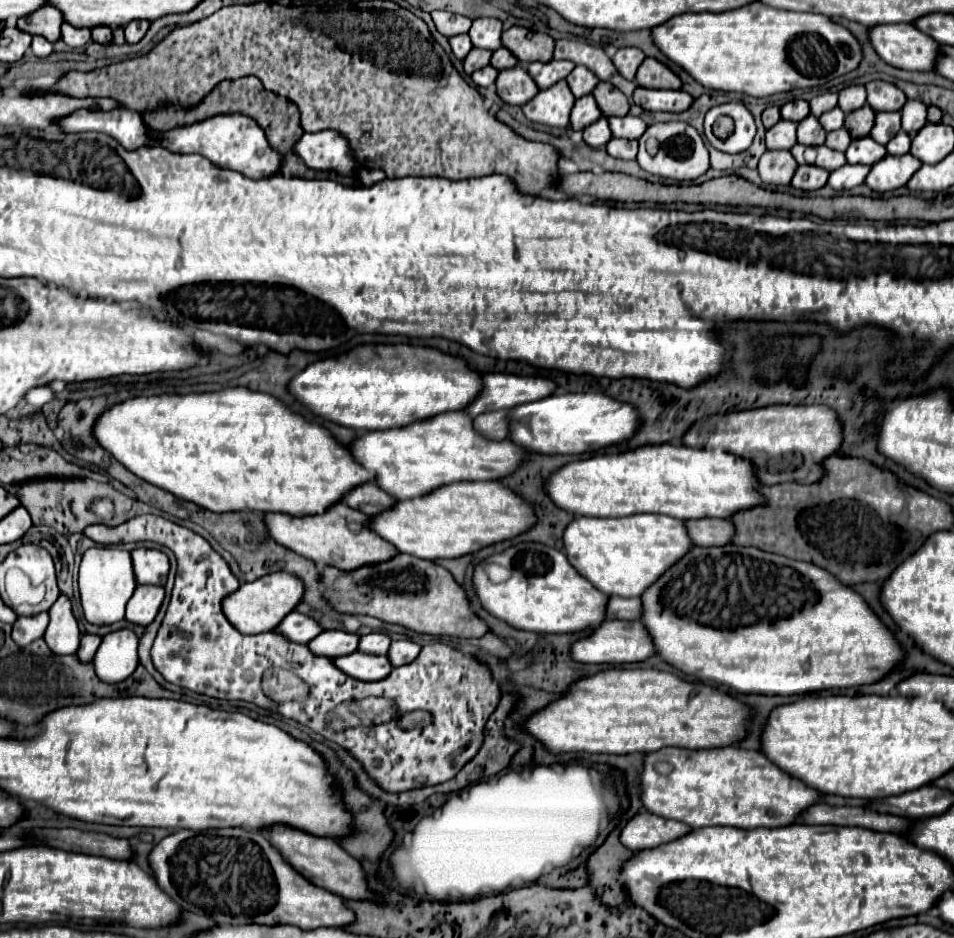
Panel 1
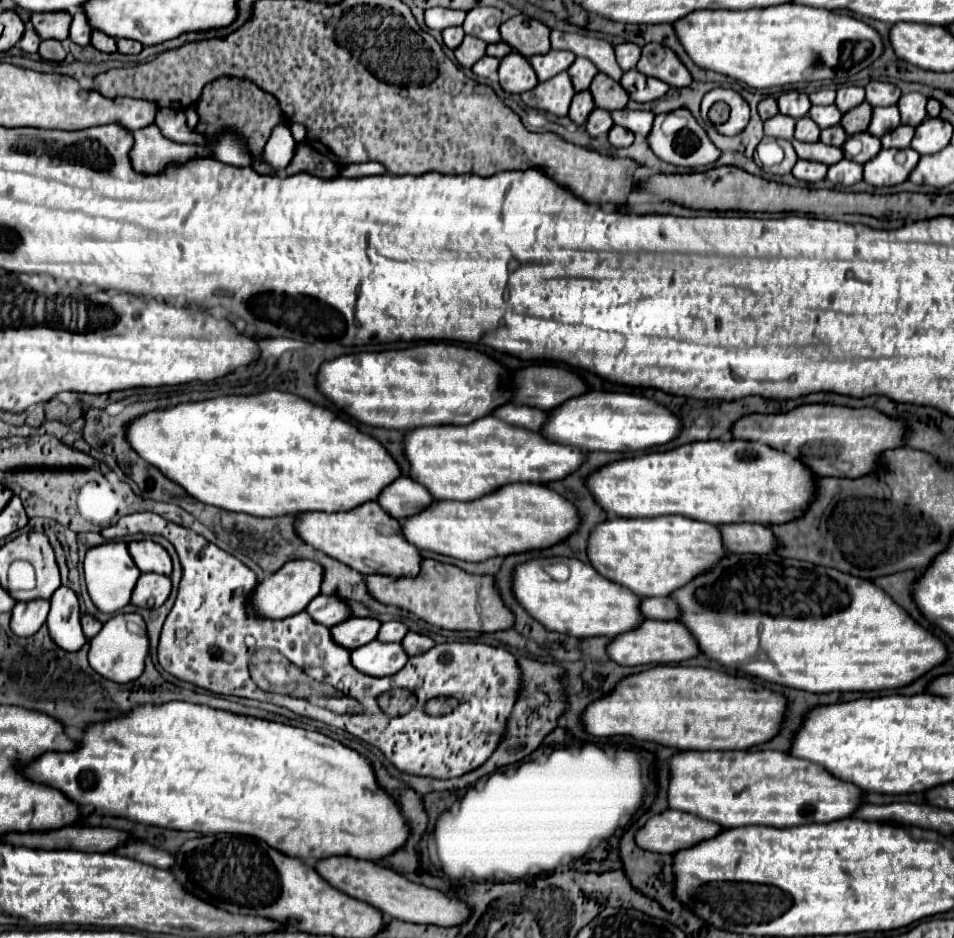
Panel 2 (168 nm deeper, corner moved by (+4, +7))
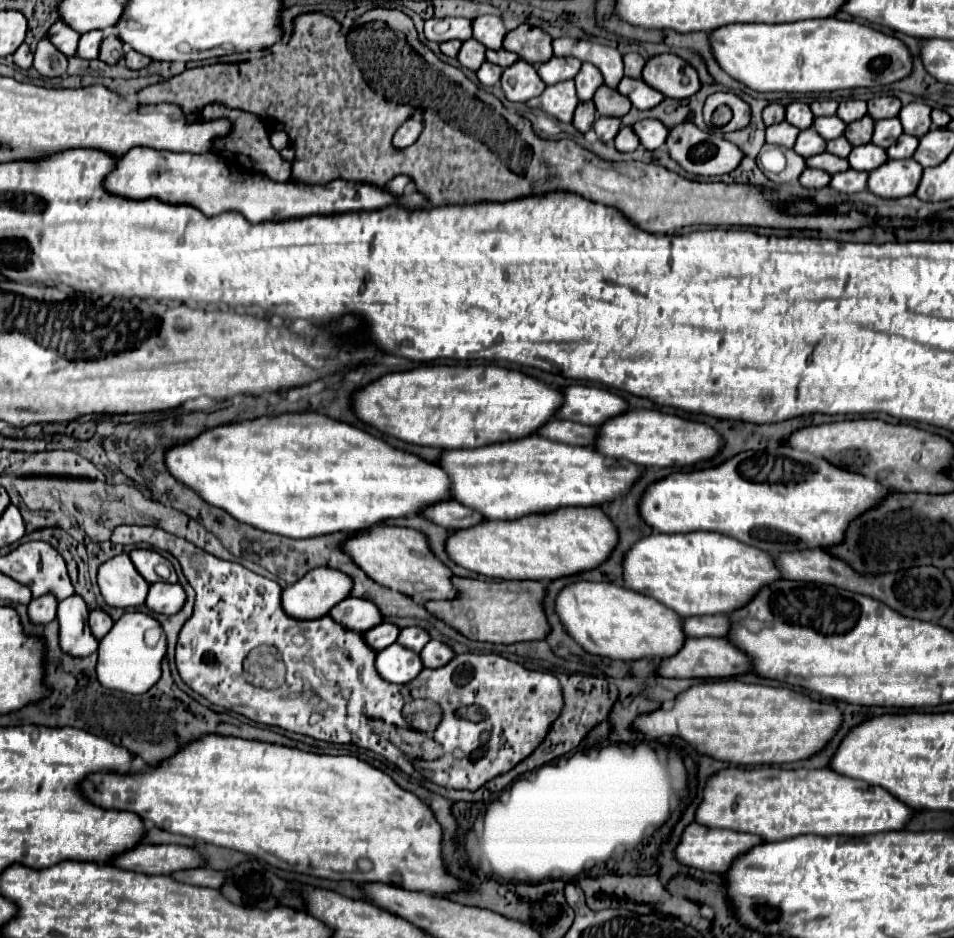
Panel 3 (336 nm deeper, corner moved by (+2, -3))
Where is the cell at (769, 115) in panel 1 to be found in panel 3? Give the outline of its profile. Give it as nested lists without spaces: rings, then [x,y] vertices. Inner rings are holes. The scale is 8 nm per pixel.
[[[769,103],[769,105],[763,109],[763,121],[765,121],[767,125],[785,121],[785,107],[783,107],[781,103]]]

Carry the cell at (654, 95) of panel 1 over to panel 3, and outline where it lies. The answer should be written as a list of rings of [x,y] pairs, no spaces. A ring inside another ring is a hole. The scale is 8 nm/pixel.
[[[623,77],[617,91],[621,95],[625,95],[633,107],[645,111],[645,109],[653,109],[657,107],[657,103],[663,101],[663,95],[659,91],[655,91],[653,87],[649,87],[643,79],[631,79],[631,77]]]

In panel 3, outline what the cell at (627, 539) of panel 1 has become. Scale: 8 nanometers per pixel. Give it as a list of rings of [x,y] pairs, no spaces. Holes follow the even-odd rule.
[[[695,531],[695,533],[653,533],[639,543],[633,545],[633,549],[627,553],[623,563],[623,575],[625,575],[625,587],[651,595],[653,599],[661,601],[681,617],[695,617],[695,615],[729,615],[729,611],[737,611],[737,607],[745,607],[757,591],[777,579],[781,579],[781,573],[777,571],[775,557],[757,549],[749,547],[745,543],[739,543],[737,539],[721,533],[711,531]]]

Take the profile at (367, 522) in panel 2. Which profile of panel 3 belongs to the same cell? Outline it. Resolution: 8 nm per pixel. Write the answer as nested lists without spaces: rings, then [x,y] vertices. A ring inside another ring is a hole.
[[[375,525],[367,533],[359,533],[357,537],[349,539],[343,549],[375,583],[415,597],[421,603],[437,599],[455,599],[457,595],[457,589],[451,583],[451,569],[433,555],[433,551],[429,549],[429,539],[423,531]]]

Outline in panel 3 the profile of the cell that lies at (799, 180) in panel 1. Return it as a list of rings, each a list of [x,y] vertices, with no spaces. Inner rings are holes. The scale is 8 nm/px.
[[[805,169],[799,177],[799,183],[807,189],[821,189],[821,187],[827,187],[831,181],[831,175],[821,171],[821,169]]]

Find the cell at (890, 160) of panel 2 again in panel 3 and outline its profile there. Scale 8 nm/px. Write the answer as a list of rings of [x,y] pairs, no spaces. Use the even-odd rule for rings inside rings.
[[[915,159],[887,161],[869,173],[869,191],[885,199],[913,195],[921,181],[921,173],[923,167],[917,165]]]

